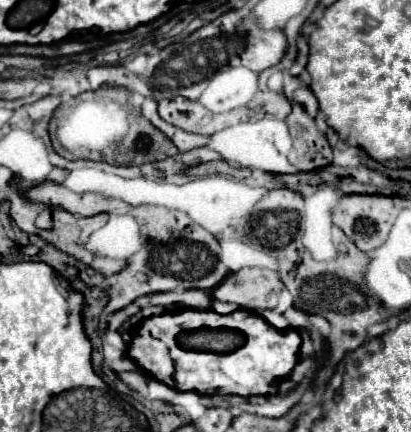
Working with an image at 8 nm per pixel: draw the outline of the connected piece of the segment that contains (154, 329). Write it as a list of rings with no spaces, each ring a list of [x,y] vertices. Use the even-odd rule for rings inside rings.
[[[183,309],[177,313],[161,313],[143,319],[131,331],[129,357],[133,363],[149,377],[165,383],[177,391],[195,391],[201,395],[265,395],[275,393],[279,379],[285,379],[297,363],[301,335],[295,329],[275,329],[263,317],[253,311],[237,309],[229,315],[219,315],[215,311]],[[195,329],[229,329],[243,337],[243,345],[231,353],[209,353],[209,351],[189,351],[177,345],[177,335],[181,331]]]

